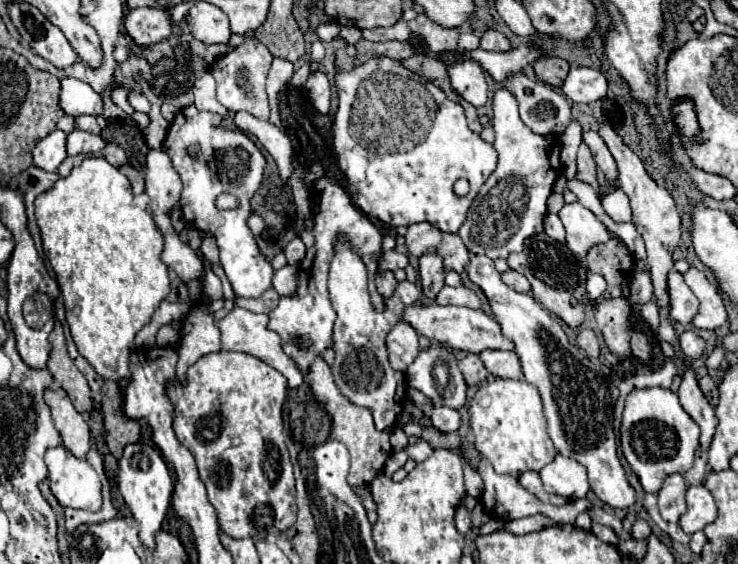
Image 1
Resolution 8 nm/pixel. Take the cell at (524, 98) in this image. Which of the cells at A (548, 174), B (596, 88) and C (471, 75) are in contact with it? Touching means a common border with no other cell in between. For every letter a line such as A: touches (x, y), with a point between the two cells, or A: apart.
A: touches (522, 120)
B: touches (564, 95)
C: apart

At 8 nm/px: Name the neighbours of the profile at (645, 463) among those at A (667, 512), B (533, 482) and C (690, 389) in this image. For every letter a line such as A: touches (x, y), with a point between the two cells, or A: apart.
A: touches (666, 476)
B: apart
C: touches (690, 417)

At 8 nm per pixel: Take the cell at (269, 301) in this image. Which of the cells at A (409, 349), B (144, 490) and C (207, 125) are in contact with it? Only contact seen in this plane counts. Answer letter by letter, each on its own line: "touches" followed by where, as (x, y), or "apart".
A: apart
B: apart
C: touches (253, 298)

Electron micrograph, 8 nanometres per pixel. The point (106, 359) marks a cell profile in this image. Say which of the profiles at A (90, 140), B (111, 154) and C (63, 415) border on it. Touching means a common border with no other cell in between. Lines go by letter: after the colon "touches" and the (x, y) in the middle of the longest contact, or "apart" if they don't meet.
A: touches (90, 155)
B: touches (109, 161)
C: apart

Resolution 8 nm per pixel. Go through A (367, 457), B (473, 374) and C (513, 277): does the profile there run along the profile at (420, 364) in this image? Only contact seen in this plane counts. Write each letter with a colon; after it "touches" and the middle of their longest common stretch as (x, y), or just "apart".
A: apart
B: touches (462, 374)
C: apart

